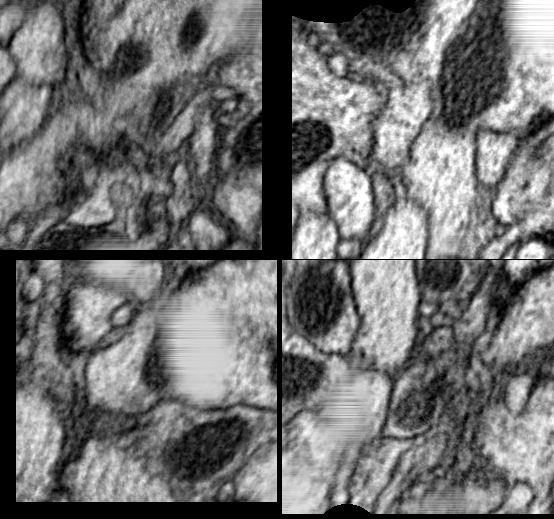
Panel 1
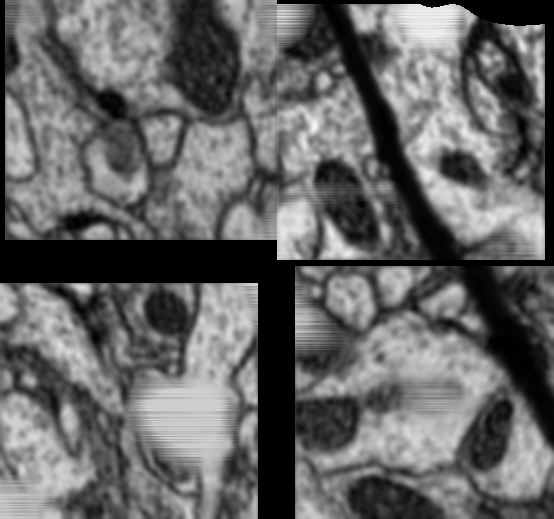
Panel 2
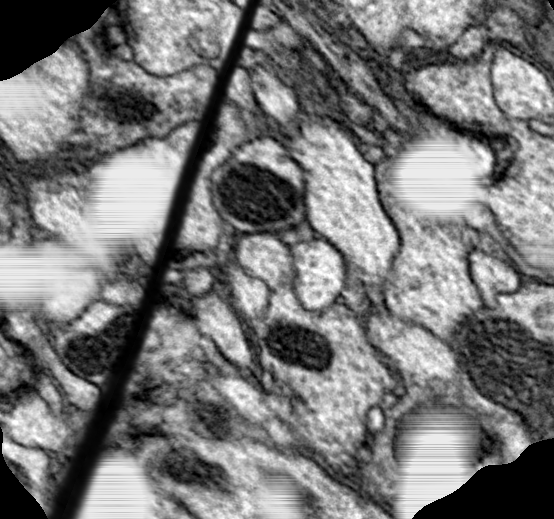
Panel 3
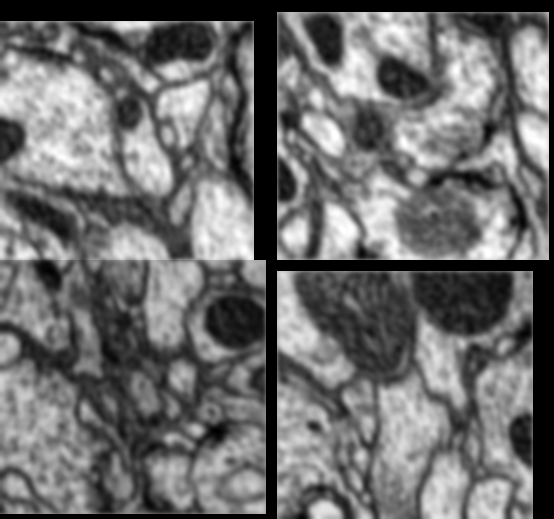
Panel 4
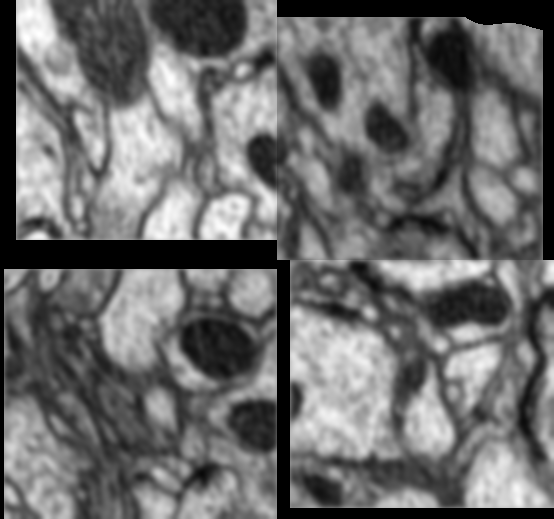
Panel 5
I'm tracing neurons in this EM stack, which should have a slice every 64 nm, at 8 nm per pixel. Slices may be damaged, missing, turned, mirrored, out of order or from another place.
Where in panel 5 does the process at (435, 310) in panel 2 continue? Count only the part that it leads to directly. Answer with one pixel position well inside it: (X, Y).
(329, 281)

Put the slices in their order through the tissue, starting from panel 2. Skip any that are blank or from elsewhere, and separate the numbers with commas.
2, 1, 3, 5, 4

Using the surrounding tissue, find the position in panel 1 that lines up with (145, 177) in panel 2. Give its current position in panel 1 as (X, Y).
(497, 198)

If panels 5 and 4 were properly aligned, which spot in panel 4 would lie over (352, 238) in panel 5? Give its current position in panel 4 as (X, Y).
(380, 200)

